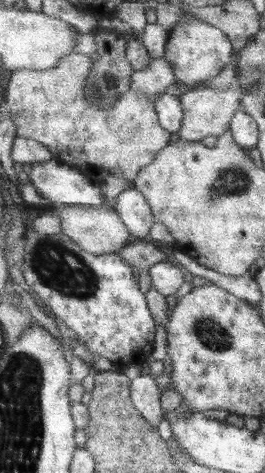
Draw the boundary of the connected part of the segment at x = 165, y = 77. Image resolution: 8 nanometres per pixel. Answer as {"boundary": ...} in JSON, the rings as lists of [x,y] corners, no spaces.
{"boundary":[[[158,57],[152,58],[149,67],[132,73],[131,87],[153,98],[155,93],[163,94],[167,87],[175,83],[177,83],[177,77],[175,77],[174,68],[164,57]]]}

